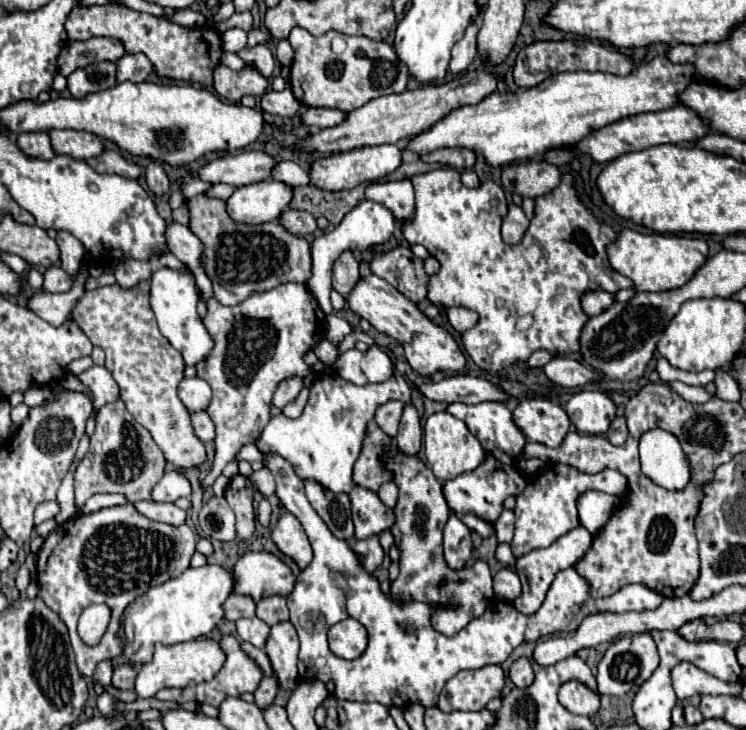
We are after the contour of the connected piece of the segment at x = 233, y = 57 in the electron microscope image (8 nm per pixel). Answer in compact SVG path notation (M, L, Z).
M223 51L221 63L227 65L227 67L231 67L233 71L239 71L239 67L247 67L247 63L237 53L227 53L227 51Z

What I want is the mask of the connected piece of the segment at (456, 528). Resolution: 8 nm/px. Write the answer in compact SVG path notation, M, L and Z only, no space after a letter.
M451 513L443 529L443 547L445 561L451 569L461 569L471 557L471 531L455 513Z

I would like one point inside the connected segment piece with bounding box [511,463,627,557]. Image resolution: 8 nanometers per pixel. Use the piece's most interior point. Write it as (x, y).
(545, 511)

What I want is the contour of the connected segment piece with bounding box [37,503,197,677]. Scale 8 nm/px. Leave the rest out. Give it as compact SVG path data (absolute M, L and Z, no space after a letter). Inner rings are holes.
M131 503L119 505L119 507L107 507L95 513L79 515L63 525L57 527L55 535L49 535L37 553L37 585L39 585L39 597L43 603L59 615L59 619L67 625L69 637L73 643L73 651L77 655L77 667L85 677L93 677L95 667L103 659L115 659L123 655L123 641L119 637L119 619L129 603L133 603L137 597L147 593L151 587L161 585L169 581L171 577L181 575L191 561L191 555L195 553L195 533L189 525L167 525L157 523L147 517L143 517ZM93 603L105 603L111 609L111 623L107 633L103 635L101 643L97 647L87 647L77 635L77 619L81 611Z

